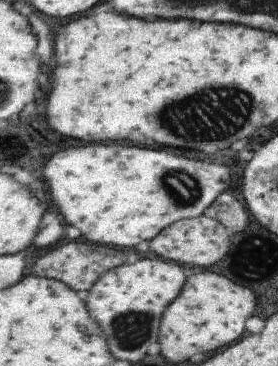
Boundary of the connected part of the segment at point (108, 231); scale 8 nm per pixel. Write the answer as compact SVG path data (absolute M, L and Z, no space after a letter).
M119 143L81 145L65 149L47 163L45 179L61 215L67 219L69 225L81 229L81 239L93 245L122 247L128 251L172 225L173 221L201 216L201 211L219 193L229 189L229 171L225 165L187 159L163 149L139 149Z

